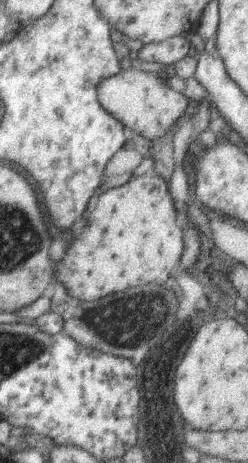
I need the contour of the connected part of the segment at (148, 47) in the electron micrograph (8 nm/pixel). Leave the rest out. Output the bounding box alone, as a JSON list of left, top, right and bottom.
[137,34,191,66]

